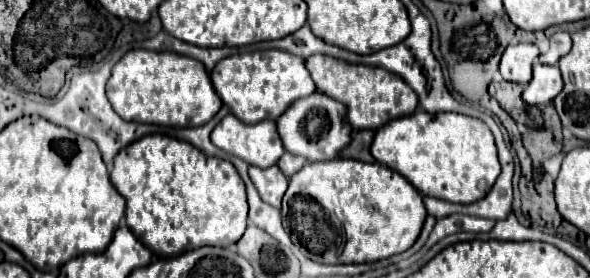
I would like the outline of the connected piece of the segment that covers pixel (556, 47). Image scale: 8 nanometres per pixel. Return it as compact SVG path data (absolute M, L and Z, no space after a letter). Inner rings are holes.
M557 32L551 36L551 46L545 54L539 56L541 64L557 64L561 56L571 50L571 36L567 32Z

